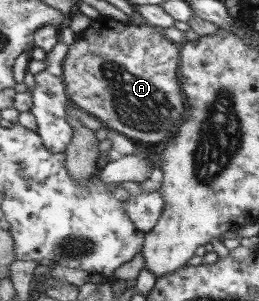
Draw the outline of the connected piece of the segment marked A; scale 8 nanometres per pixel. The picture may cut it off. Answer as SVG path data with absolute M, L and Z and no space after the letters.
M98 16L92 21L92 24L85 29L79 36L75 38L75 41L70 45L69 53L63 63L64 69L64 83L66 86L66 93L70 99L70 102L75 104L79 109L85 110L89 115L94 116L99 120L102 125L105 125L112 131L121 133L131 140L137 140L139 142L145 142L148 144L158 143L175 135L177 127L179 127L179 121L185 113L185 105L183 105L183 97L181 97L182 89L179 89L179 83L177 83L177 47L174 43L167 40L167 38L161 37L161 34L148 24L135 25L135 23L119 22L111 17Z

